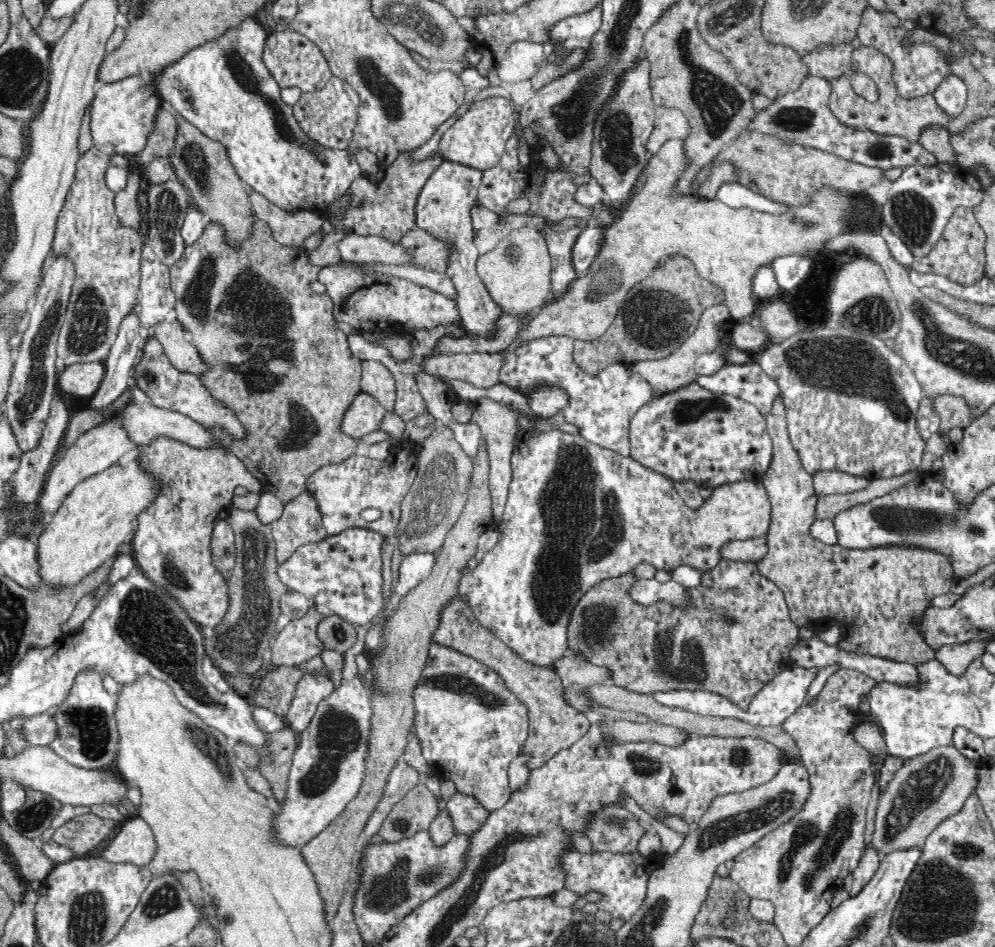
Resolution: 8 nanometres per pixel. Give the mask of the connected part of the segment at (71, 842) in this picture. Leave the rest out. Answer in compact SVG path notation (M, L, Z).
M91 812L74 817L60 830L56 830L53 841L72 848L79 858L102 849L102 844L116 834L114 822L111 820L102 820Z

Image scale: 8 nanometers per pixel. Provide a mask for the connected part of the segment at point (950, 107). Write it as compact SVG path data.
M950 75L942 82L933 93L935 102L944 113L956 118L964 112L967 97L966 86L958 76Z

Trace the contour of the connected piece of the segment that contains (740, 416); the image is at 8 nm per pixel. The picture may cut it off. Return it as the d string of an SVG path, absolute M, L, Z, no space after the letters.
M692 383L677 388L672 392L656 396L647 405L638 409L638 412L632 416L630 426L628 428L628 442L630 446L630 455L636 462L642 464L646 468L656 471L671 478L672 480L691 480L696 483L699 488L720 488L722 484L728 484L736 480L755 480L761 482L761 477L768 470L769 461L772 460L772 439L767 431L766 417L753 404L746 402L738 397L722 394L721 392L712 392L698 383Z

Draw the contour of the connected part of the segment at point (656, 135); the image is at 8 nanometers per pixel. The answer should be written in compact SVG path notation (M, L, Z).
M658 107L654 116L654 131L646 145L646 151L650 156L656 154L667 141L672 142L673 139L686 141L687 137L691 136L688 118L682 111L676 108Z

